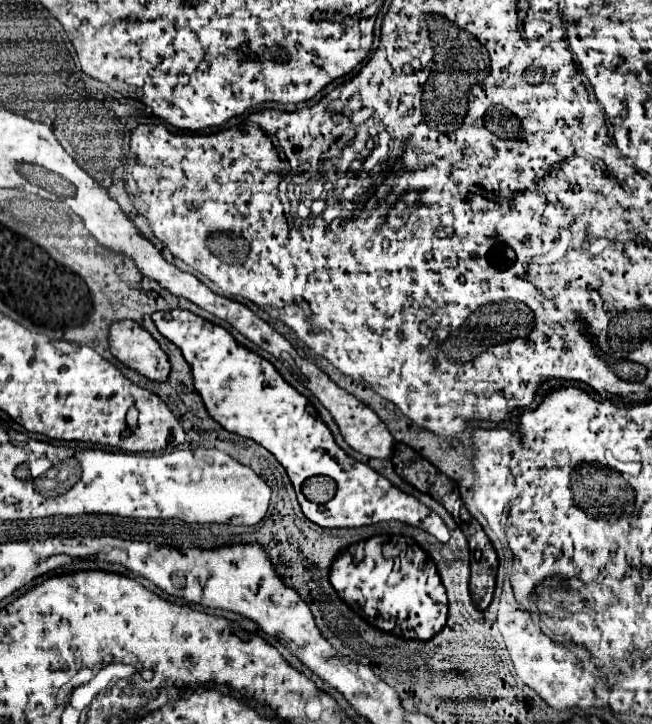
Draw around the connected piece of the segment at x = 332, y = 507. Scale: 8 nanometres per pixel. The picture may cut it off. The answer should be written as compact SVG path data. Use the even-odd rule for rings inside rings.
M188 310L154 312L152 320L162 336L174 342L192 366L194 386L204 400L208 414L226 430L246 436L266 450L286 468L298 494L304 516L322 528L354 528L382 520L398 520L418 526L440 542L450 538L444 520L422 502L374 472L370 466L350 458L332 438L314 406L294 390L278 370L252 350L240 346L232 334ZM308 474L326 474L336 480L336 496L326 504L312 504L302 496L302 482Z

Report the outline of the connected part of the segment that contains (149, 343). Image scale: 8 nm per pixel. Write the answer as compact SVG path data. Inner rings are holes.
M132 320L110 326L110 350L124 366L150 380L164 382L170 374L170 362L160 344Z

